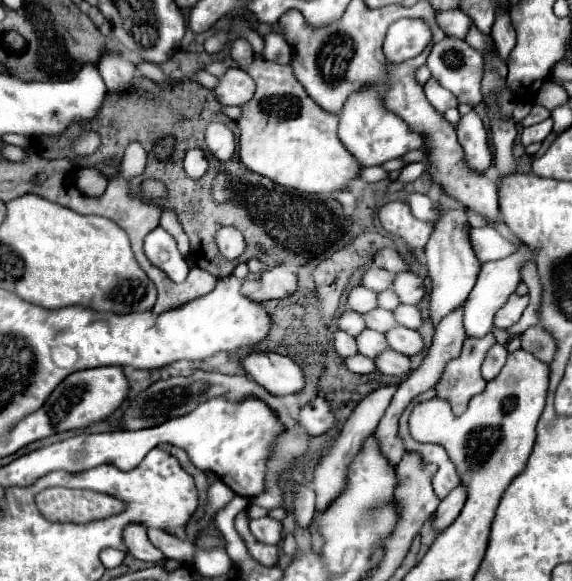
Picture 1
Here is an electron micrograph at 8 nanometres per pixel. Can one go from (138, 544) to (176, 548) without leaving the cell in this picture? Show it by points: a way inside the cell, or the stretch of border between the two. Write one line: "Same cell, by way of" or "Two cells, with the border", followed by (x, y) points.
Two cells, with the border (147, 528), (148, 539), (152, 542), (152, 545), (155, 545), (160, 551), (162, 551), (166, 559)

